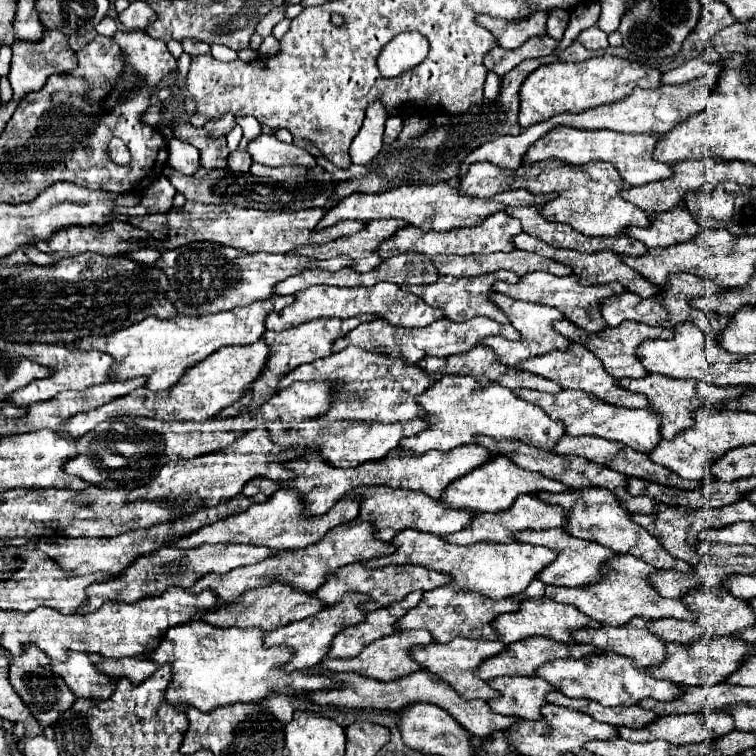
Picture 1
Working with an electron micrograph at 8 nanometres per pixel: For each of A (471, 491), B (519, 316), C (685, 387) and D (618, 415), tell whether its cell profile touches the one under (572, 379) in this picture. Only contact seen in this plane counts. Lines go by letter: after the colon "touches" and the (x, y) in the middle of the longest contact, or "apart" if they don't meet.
A: apart
B: touches (543, 354)
C: touches (633, 392)
D: touches (604, 401)

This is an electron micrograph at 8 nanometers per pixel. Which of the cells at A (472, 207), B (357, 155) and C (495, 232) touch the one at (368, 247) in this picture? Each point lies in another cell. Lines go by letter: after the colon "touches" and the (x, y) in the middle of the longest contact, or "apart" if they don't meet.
A: touches (388, 218)
B: apart
C: touches (386, 239)

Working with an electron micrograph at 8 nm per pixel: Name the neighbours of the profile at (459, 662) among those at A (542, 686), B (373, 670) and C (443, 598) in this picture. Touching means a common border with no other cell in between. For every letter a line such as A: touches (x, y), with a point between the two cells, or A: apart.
A: touches (493, 689)
B: touches (414, 659)
C: touches (465, 636)

